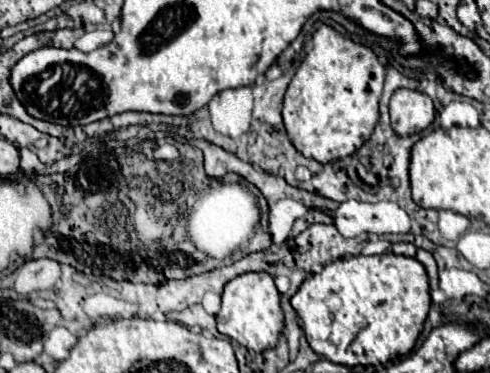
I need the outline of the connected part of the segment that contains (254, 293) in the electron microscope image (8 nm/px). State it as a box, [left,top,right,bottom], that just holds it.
[217,273,283,353]

